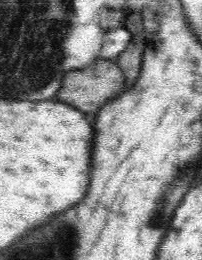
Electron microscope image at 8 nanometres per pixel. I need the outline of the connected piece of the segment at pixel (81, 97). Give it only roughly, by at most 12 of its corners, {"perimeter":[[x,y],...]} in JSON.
{"perimeter":[[114,60],[64,76],[58,100],[86,114],[123,93]]}

